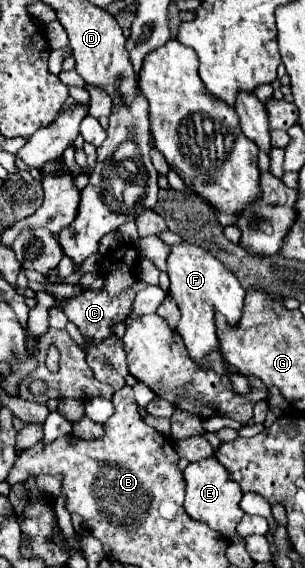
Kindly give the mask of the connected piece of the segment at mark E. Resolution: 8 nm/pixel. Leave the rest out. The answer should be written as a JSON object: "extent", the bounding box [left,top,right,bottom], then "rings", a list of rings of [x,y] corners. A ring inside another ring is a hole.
{"extent":[183,458,243,538],"rings":[[[215,458],[191,462],[183,470],[183,480],[187,482],[185,484],[185,502],[183,502],[185,512],[193,520],[207,524],[215,532],[221,532],[225,538],[233,538],[235,526],[239,524],[239,520],[243,516],[243,510],[239,508],[239,500],[243,498],[243,492],[241,492],[241,488],[237,488],[237,484],[233,484],[233,480],[229,480],[229,472],[225,472],[225,466],[221,466]]]}

